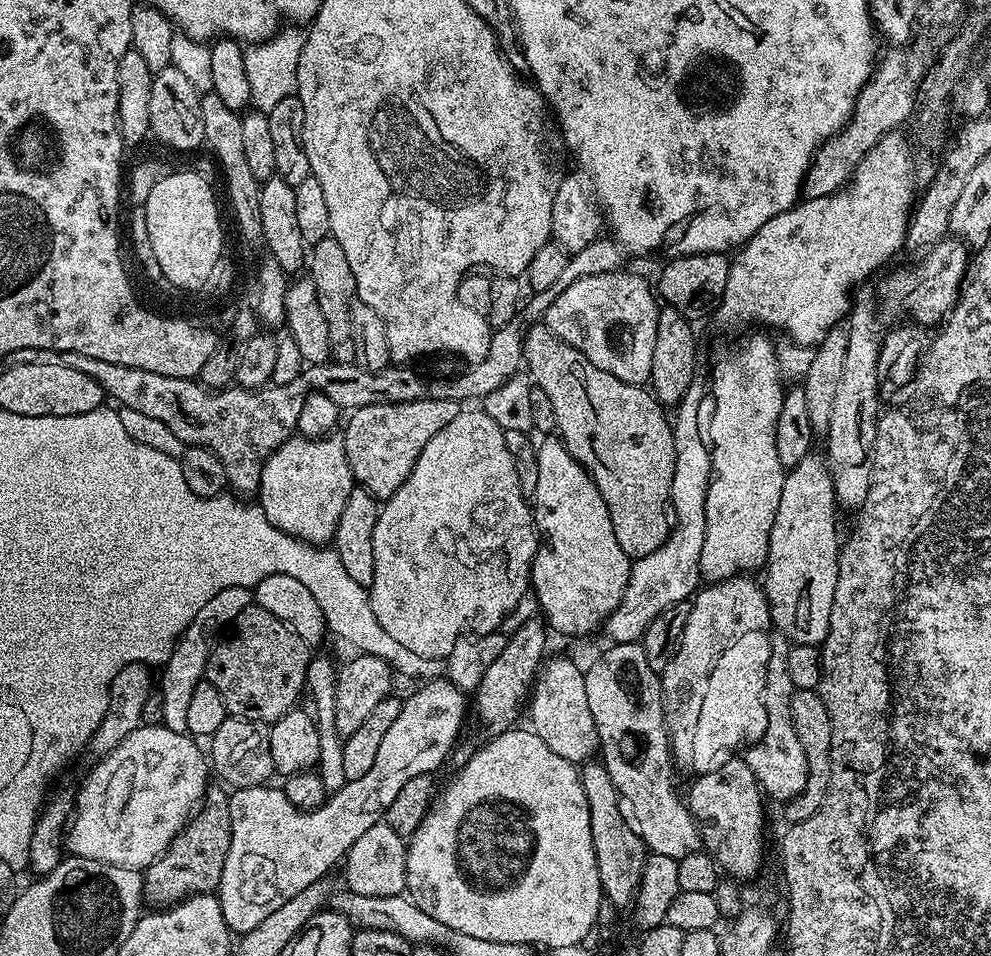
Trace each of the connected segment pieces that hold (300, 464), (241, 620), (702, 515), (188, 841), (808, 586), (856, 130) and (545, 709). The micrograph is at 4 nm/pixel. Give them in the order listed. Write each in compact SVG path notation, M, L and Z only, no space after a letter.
M294 434L264 461L258 507L278 530L308 544L324 546L336 535L338 518L342 518L342 506L346 506L346 498L352 493L353 487L343 435L329 434L313 438Z
M253 606L238 618L212 645L206 678L222 694L230 716L274 722L297 707L296 699L305 691L310 646L270 610Z
M700 380L692 382L691 386L687 388L686 394L680 400L680 403L676 406L677 414L674 414L674 427L672 433L674 434L674 482L672 483L672 499L670 501L670 512L674 517L672 521L672 533L666 538L666 542L662 542L662 546L658 546L658 550L654 550L654 554L646 554L646 558L641 560L632 560L630 564L630 578L626 582L626 590L622 594L622 602L618 602L618 606L608 615L607 620L602 625L602 633L608 639L608 642L612 644L634 644L643 641L644 631L646 626L650 626L650 622L654 622L654 618L658 618L658 614L662 614L662 610L670 610L670 606L675 604L683 604L691 601L692 597L696 595L698 589L702 584L702 577L700 574L700 559L702 558L702 542L706 542L706 494L708 493L708 483L712 477L712 454L710 451L709 441L706 439L705 429L702 427L702 420L700 424L700 416L698 414L700 410L700 397L705 397L706 386L701 383Z
M215 786L209 787L199 811L177 834L167 852L148 865L143 873L144 900L152 906L171 906L190 896L215 893L220 887L222 866L230 850L231 833L228 796L220 793Z
M809 454L798 466L787 469L782 482L782 498L778 498L778 514L774 514L774 526L770 530L768 558L762 569L762 587L772 615L775 631L783 634L792 644L823 645L830 626L830 610L834 602L834 590L838 586L840 549L842 536L836 533L836 491L832 475L823 455Z
M915 44L903 50L892 50L885 60L883 57L879 61L878 69L873 71L868 85L856 99L856 111L848 125L816 149L808 173L804 175L802 192L807 199L813 200L839 192L851 180L852 173L862 162L862 158L887 132L897 131L904 126L900 124L913 119L918 108L920 87L934 63L934 52L924 44Z
M552 660L540 668L526 704L527 723L554 754L580 766L597 755L600 739L594 726L594 714L590 714L590 701L586 698L585 669L572 660Z

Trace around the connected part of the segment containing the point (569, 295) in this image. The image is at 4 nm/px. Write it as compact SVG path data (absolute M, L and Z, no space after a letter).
M617 270L606 274L590 274L586 278L578 278L550 302L544 311L542 320L563 344L574 346L598 370L606 370L606 374L614 374L627 384L643 385L651 377L652 363L654 362L654 333L658 330L658 314L661 305L658 303L657 293L636 272Z

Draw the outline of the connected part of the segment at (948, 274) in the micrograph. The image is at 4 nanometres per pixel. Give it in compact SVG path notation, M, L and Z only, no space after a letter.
M945 238L929 248L927 252L923 253L922 258L917 262L913 268L896 268L884 280L884 285L879 285L878 296L882 301L882 308L885 313L889 312L892 316L900 316L896 318L904 318L909 312L911 319L921 326L939 325L941 321L947 317L951 312L952 307L960 298L960 290L966 279L966 273L970 268L970 252L967 247L959 239Z

